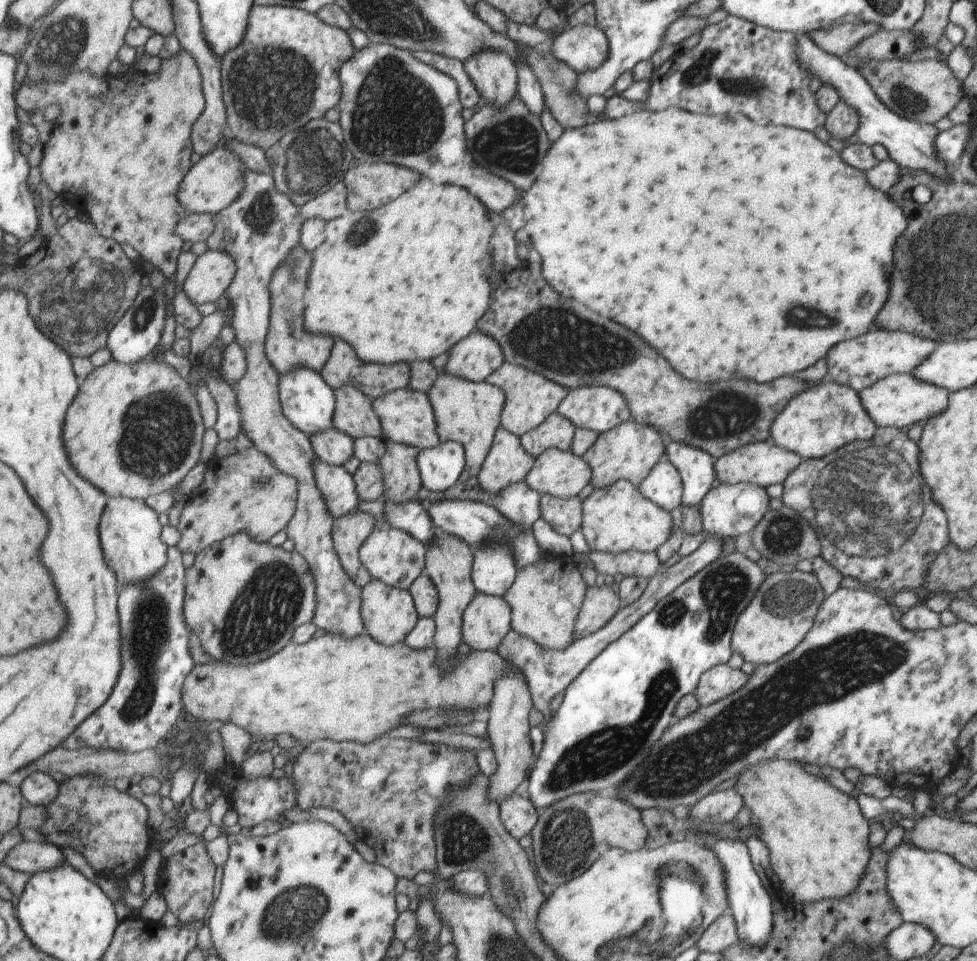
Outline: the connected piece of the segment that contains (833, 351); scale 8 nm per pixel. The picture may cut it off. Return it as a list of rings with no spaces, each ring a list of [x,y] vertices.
[[[874,329],[873,332],[866,332],[843,343],[837,343],[829,350],[826,356],[827,377],[838,385],[845,385],[860,392],[889,375],[913,372],[940,344],[940,341],[922,337],[915,332]]]

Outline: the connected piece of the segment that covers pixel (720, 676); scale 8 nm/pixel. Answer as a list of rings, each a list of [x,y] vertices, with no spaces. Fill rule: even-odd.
[[[717,665],[704,672],[693,694],[699,706],[707,706],[739,691],[747,682],[748,676],[741,669]]]

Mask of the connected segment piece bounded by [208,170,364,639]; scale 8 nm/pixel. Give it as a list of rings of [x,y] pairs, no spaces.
[[[246,170],[246,183],[248,186],[245,187],[244,194],[235,200],[231,206],[216,214],[216,228],[208,240],[211,248],[223,249],[234,256],[238,266],[236,278],[233,279],[232,286],[228,288],[227,296],[234,308],[233,318],[229,320],[229,323],[235,332],[235,341],[246,350],[248,356],[247,374],[235,386],[242,414],[242,428],[254,443],[255,448],[270,456],[274,465],[281,472],[297,477],[298,503],[296,514],[287,528],[287,538],[293,540],[296,551],[300,552],[305,560],[308,560],[316,580],[317,608],[312,622],[317,626],[319,633],[337,633],[348,639],[355,638],[364,630],[363,621],[360,617],[360,592],[363,589],[349,576],[341,562],[333,536],[335,517],[328,509],[324,495],[317,486],[316,473],[312,465],[314,458],[317,457],[316,452],[313,450],[310,436],[298,429],[284,413],[280,399],[281,373],[269,360],[266,351],[266,340],[268,339],[272,316],[269,282],[271,282],[273,272],[277,270],[277,266],[287,258],[287,254],[290,255],[291,250],[299,245],[305,218],[292,197],[277,188],[274,175]]]

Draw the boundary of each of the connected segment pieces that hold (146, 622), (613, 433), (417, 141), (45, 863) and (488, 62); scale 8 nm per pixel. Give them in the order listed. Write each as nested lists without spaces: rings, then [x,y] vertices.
[[[168,547],[168,563],[153,579],[125,585],[121,592],[121,628],[124,640],[124,668],[109,700],[94,712],[77,730],[69,735],[62,746],[66,749],[113,749],[136,754],[157,749],[161,740],[169,740],[178,729],[183,714],[184,686],[195,668],[189,654],[189,625],[184,618],[184,602],[187,569],[183,566],[183,554],[178,547]]]
[[[629,420],[600,433],[596,442],[584,452],[582,457],[592,467],[591,486],[602,489],[611,487],[619,479],[639,486],[649,476],[652,468],[660,462],[664,453],[665,447],[654,427]]]
[[[369,43],[344,64],[340,79],[344,92],[338,123],[356,162],[393,163],[421,172],[436,184],[461,185],[499,216],[519,202],[521,192],[515,186],[481,168],[465,152],[459,86],[452,77],[418,61],[408,50]]]
[[[24,841],[17,843],[4,859],[6,866],[34,875],[65,863],[63,852],[53,843]]]
[[[482,51],[464,63],[485,104],[499,109],[518,94],[516,66],[505,53]]]

